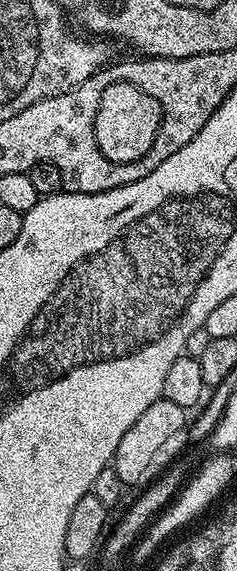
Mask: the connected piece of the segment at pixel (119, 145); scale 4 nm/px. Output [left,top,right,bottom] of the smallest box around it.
[94,81,161,164]

